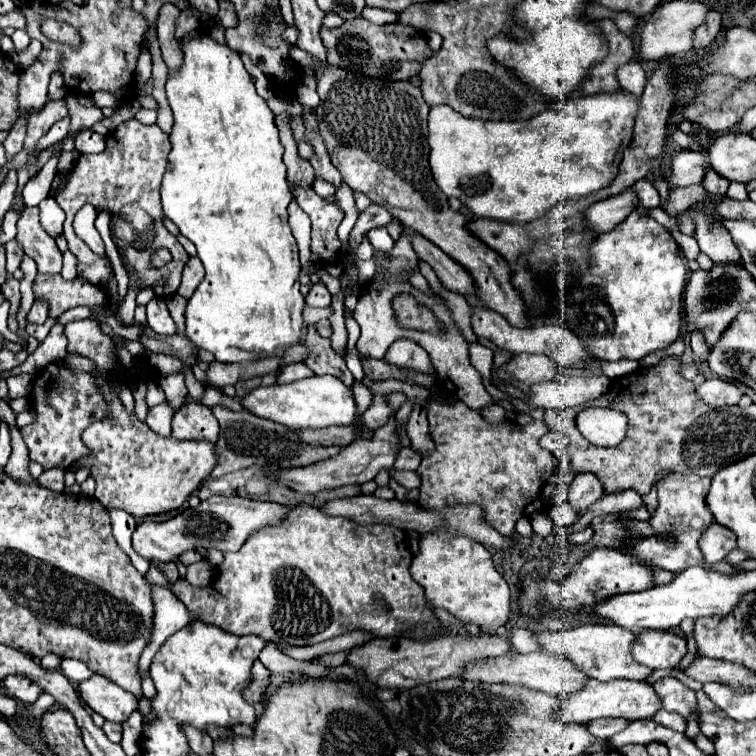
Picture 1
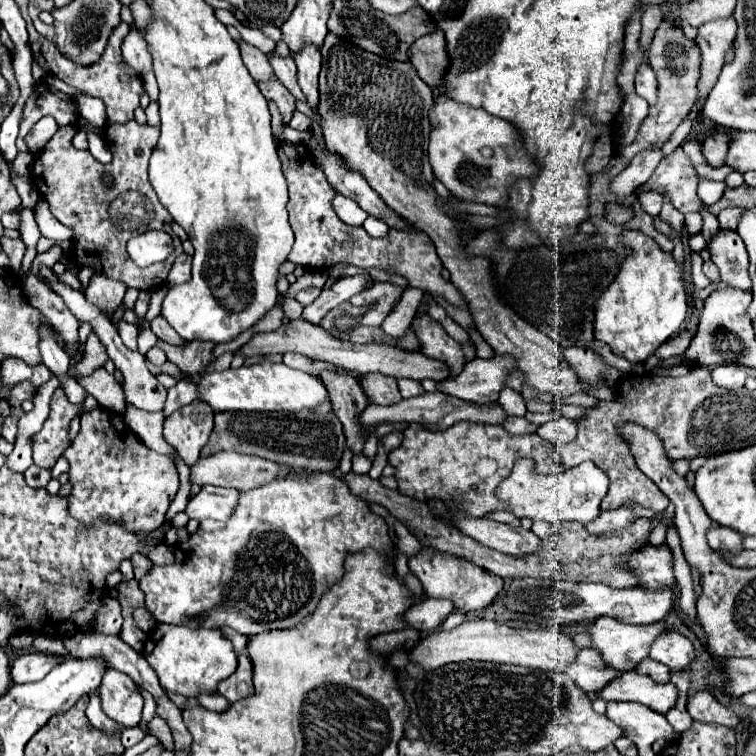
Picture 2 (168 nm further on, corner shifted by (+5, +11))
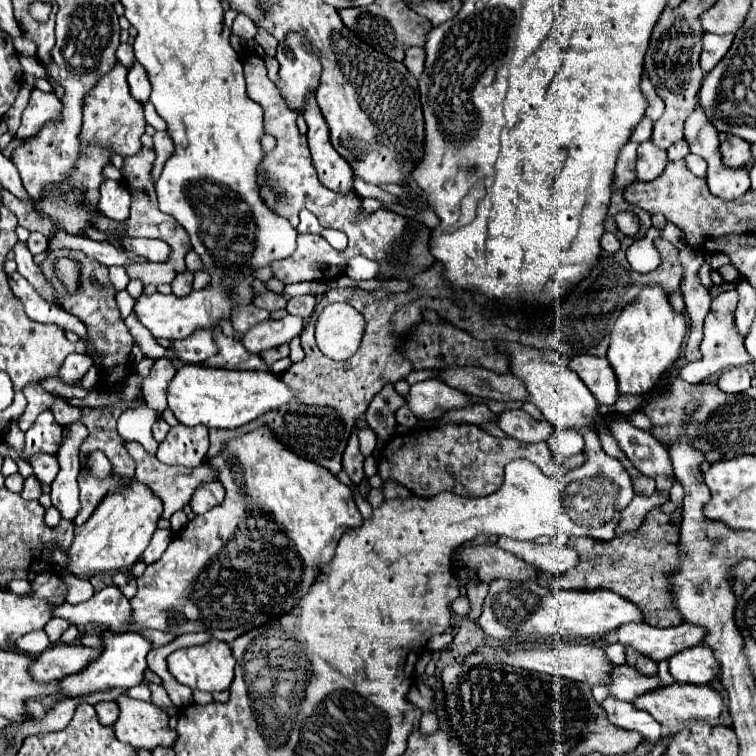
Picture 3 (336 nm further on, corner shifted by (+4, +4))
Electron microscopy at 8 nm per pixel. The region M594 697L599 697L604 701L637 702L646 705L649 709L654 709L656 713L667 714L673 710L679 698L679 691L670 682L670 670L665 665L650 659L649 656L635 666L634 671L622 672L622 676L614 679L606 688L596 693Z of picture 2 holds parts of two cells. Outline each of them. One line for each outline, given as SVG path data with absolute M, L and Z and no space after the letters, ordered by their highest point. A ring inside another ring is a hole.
M649 656L639 662L634 670L641 673L641 675L651 677L653 681L658 683L670 682L670 670L668 670L668 667L660 664L659 661L655 661L655 659L650 659Z
M634 671L622 672L622 676L614 679L612 683L606 685L606 688L596 693L594 697L599 697L604 701L622 701L622 702L637 702L641 705L646 705L649 709L654 709L656 713L667 714L668 711L673 710L679 698L679 691L677 687L671 682L658 683L653 681L647 675L641 675Z

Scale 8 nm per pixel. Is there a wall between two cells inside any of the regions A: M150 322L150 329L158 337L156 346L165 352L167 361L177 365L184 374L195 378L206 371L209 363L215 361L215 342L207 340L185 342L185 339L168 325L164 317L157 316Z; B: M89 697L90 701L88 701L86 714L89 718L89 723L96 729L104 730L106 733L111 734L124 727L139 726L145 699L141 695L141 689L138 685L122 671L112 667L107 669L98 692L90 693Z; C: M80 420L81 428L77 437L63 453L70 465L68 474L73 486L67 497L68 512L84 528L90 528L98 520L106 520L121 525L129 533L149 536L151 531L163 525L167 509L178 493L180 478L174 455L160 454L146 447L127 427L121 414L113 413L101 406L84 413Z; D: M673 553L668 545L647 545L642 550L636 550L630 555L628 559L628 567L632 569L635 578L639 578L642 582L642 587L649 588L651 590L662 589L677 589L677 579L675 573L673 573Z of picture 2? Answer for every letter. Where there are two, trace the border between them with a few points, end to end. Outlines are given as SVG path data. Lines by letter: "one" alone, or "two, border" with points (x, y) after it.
A: two, border (158, 340), (163, 340), (173, 345), (186, 343)
B: two, border (98, 692), (102, 710), (121, 728)
C: one
D: one

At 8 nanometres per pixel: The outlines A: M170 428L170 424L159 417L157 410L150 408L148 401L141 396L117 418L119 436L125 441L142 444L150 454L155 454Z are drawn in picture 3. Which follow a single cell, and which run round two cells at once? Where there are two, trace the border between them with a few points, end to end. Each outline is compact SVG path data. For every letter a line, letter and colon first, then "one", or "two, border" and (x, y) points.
A: two, border (159, 417), (153, 423), (151, 429), (152, 435), (159, 442)

